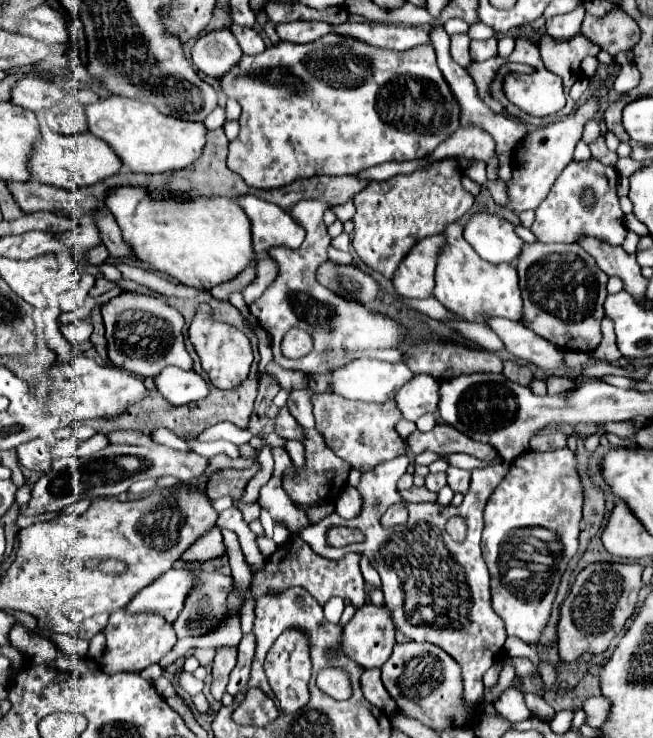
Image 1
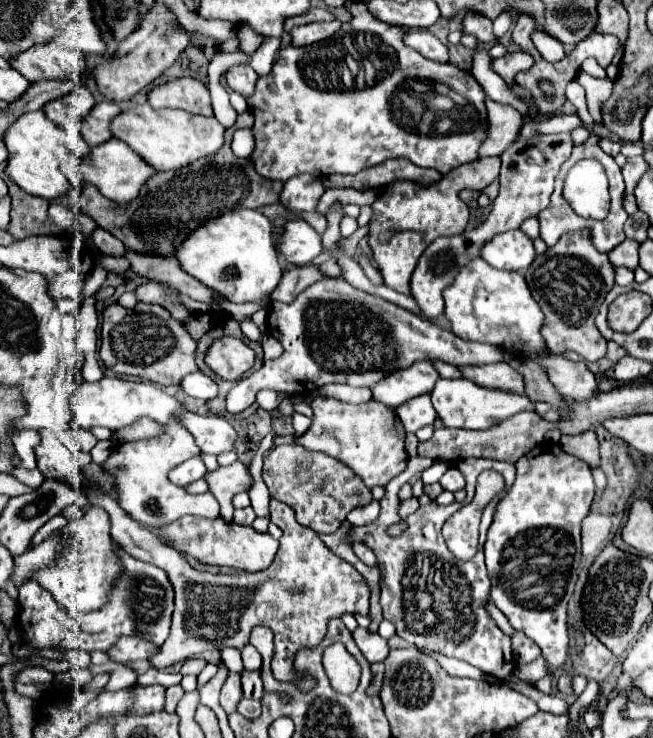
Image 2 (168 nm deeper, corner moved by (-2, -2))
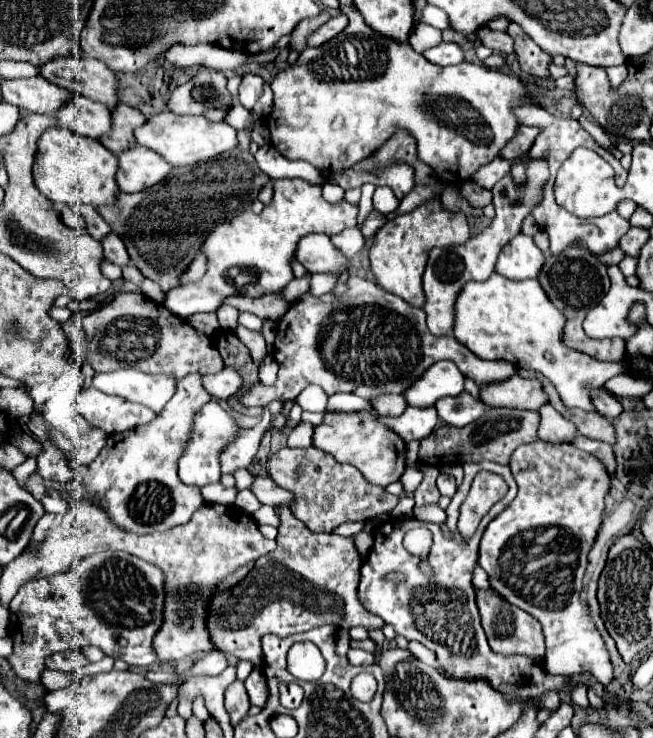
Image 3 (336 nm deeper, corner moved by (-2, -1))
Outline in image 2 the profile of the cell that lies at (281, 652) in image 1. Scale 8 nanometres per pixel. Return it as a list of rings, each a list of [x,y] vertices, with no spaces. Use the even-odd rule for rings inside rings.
[[[38,429],[38,433],[40,445],[36,447],[36,459],[42,475],[46,479],[62,479],[72,487],[78,487],[80,491],[86,489],[90,505],[102,507],[110,515],[110,535],[114,543],[118,543],[132,557],[164,569],[174,587],[176,595],[170,637],[154,655],[154,667],[166,669],[204,651],[222,651],[226,647],[242,649],[250,639],[252,627],[264,625],[270,627],[274,633],[274,655],[271,663],[274,677],[278,681],[296,681],[298,687],[310,689],[314,679],[300,677],[292,669],[294,653],[302,647],[314,647],[316,643],[320,643],[332,617],[340,617],[344,613],[368,617],[370,591],[364,577],[348,561],[334,555],[320,541],[316,531],[296,523],[296,517],[292,515],[292,509],[288,505],[276,499],[270,501],[270,519],[282,529],[282,537],[280,549],[268,569],[242,575],[202,573],[192,569],[176,549],[160,543],[160,539],[152,531],[140,527],[138,523],[132,523],[132,519],[128,519],[128,515],[124,515],[124,511],[118,507],[116,499],[104,495],[104,491],[100,491],[98,485],[90,483],[80,469],[70,471],[72,455],[68,447],[56,439],[54,433],[50,433],[48,429]]]

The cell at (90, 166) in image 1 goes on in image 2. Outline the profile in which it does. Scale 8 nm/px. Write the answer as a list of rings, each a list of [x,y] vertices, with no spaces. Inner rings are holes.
[[[110,139],[108,143],[92,147],[92,153],[88,161],[84,161],[84,167],[88,167],[88,169],[82,169],[84,181],[96,185],[108,199],[118,201],[118,203],[134,201],[140,193],[140,187],[156,173],[154,167],[150,167],[136,151],[132,151],[120,139]]]

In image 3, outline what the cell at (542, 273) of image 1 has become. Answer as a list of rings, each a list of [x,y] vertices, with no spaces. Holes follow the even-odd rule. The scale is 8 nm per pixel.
[[[578,242],[574,246],[568,246],[562,254],[548,256],[540,274],[538,282],[542,290],[548,294],[550,302],[564,312],[566,316],[566,326],[564,326],[564,344],[572,350],[580,350],[582,354],[588,354],[596,360],[622,360],[626,356],[626,346],[624,340],[612,338],[612,340],[592,340],[586,336],[582,322],[586,318],[586,312],[604,298],[604,294],[610,290],[610,278],[606,274],[606,264],[602,264],[590,250],[584,250],[584,246]]]

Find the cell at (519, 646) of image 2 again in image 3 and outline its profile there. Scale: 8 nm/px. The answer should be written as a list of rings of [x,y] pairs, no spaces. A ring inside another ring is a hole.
[[[476,590],[476,602],[480,608],[480,616],[482,616],[482,628],[486,630],[490,648],[494,652],[504,654],[504,656],[524,654],[532,658],[544,658],[544,636],[542,636],[542,626],[540,622],[536,622],[536,618],[504,602],[498,594],[494,594],[494,590],[486,590],[486,592]]]

